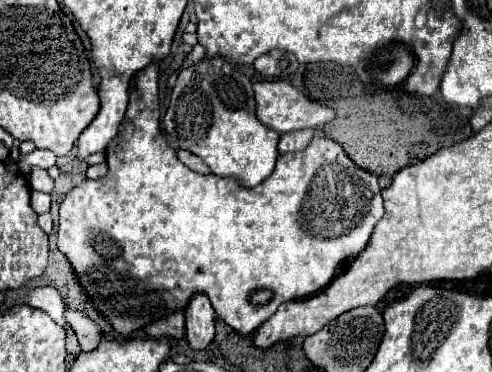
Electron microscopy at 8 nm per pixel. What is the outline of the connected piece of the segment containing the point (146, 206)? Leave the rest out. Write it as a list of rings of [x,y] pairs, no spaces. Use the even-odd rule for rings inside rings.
[[[149,63],[145,69],[141,69],[137,73],[137,91],[133,95],[129,95],[129,107],[127,113],[121,121],[121,127],[115,139],[117,143],[109,143],[107,147],[107,165],[109,165],[109,173],[101,179],[87,179],[83,185],[75,187],[71,193],[65,195],[65,199],[61,201],[59,207],[59,251],[69,259],[69,263],[75,267],[77,275],[79,275],[79,283],[87,289],[89,299],[93,299],[95,307],[111,321],[113,329],[119,331],[123,337],[127,337],[131,331],[151,323],[153,319],[159,319],[163,315],[169,315],[177,309],[177,301],[183,301],[183,297],[189,297],[193,293],[205,293],[211,299],[213,309],[217,311],[217,315],[229,325],[233,327],[237,333],[241,335],[249,335],[253,333],[259,325],[263,325],[281,303],[293,301],[293,299],[303,299],[309,295],[315,295],[319,291],[323,291],[335,277],[339,265],[357,259],[367,243],[369,237],[373,233],[373,227],[377,225],[377,221],[383,217],[383,199],[381,199],[381,187],[377,181],[377,175],[371,171],[365,171],[361,167],[357,167],[343,151],[341,145],[337,145],[335,141],[327,139],[327,137],[313,137],[311,143],[303,149],[303,151],[295,151],[295,153],[283,153],[277,159],[277,165],[273,169],[273,173],[259,183],[257,187],[251,189],[243,189],[237,187],[237,183],[229,183],[229,179],[217,179],[215,175],[199,175],[195,171],[191,171],[189,167],[185,167],[177,157],[175,157],[175,149],[169,147],[169,143],[165,141],[161,127],[159,127],[159,99],[157,99],[157,73],[159,73],[159,65],[157,63]]]

